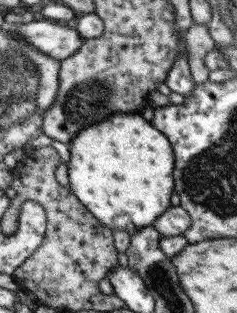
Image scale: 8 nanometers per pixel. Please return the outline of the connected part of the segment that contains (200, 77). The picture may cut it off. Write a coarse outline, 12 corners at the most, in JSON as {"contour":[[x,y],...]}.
{"contour":[[195,24],[185,32],[187,61],[193,84],[209,73],[203,57],[213,50],[208,26]]}

